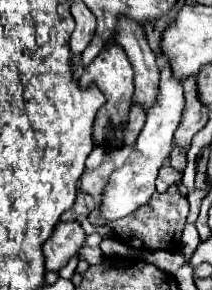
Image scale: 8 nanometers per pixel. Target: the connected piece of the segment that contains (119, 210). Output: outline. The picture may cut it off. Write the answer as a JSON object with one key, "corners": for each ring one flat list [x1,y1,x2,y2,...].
{"corners":[[167,63,159,71,161,71,161,77,159,77,157,105,153,109,149,109,147,123,137,137,137,143,135,143,133,153,129,155,129,161,123,167,113,171,109,185,103,193,101,215,105,219,121,219,121,217,127,217,129,213,137,211,141,205,147,205,149,197,153,197,153,193,155,193,157,173,165,165,165,161,169,159,169,155,173,151,173,135,181,121,181,111,183,111,183,103,185,103,183,79,173,77,173,69]]}

